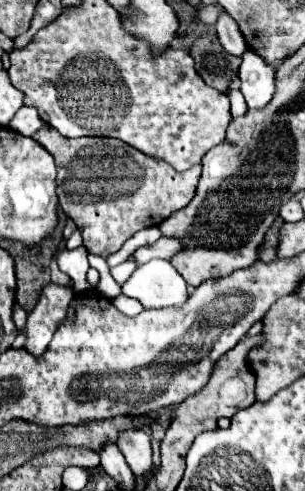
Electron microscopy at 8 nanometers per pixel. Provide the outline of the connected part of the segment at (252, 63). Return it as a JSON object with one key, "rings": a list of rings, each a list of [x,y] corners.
{"rings":[[[247,49],[239,67],[241,93],[249,109],[263,109],[275,95],[275,67],[263,63],[263,57]]]}

